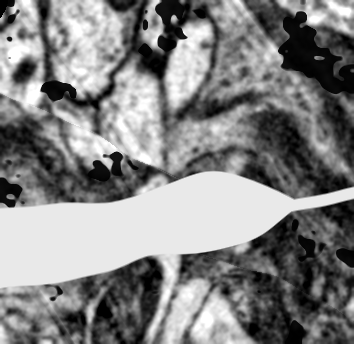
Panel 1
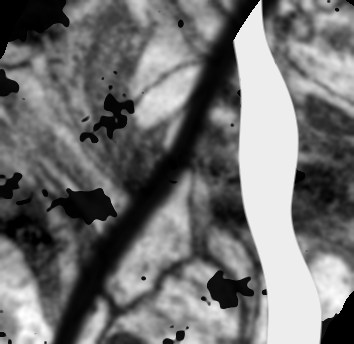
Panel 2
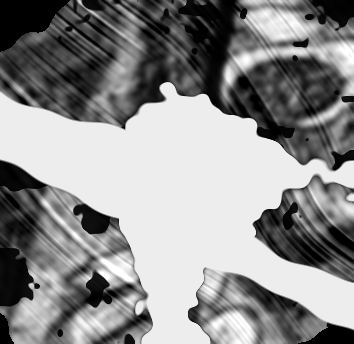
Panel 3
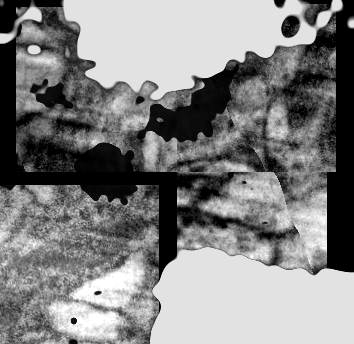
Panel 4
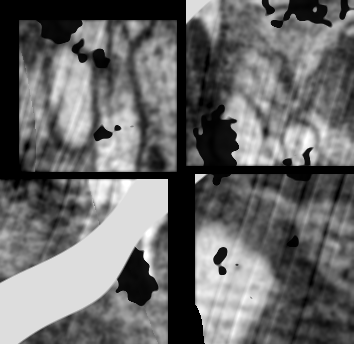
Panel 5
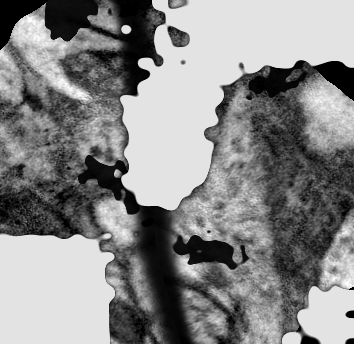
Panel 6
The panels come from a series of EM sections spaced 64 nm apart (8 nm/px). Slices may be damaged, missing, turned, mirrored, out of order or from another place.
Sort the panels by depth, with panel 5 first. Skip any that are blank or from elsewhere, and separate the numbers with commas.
5, 6, 3, 1, 4, 2

